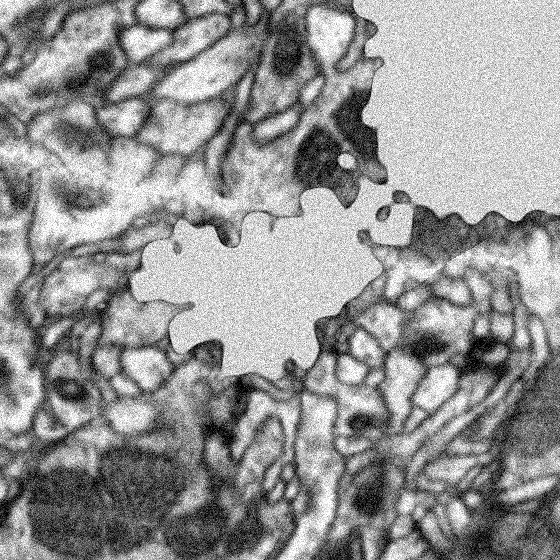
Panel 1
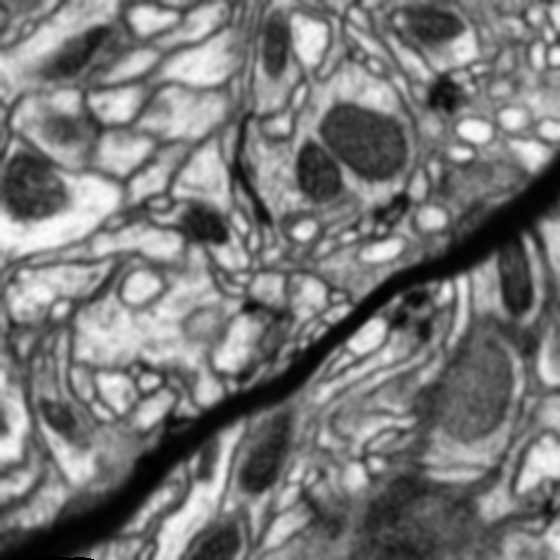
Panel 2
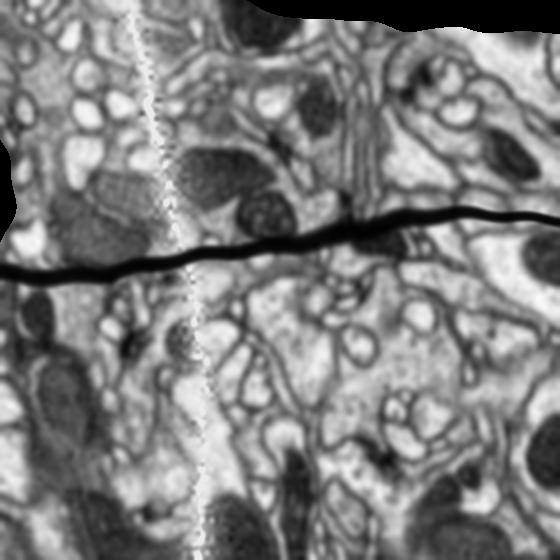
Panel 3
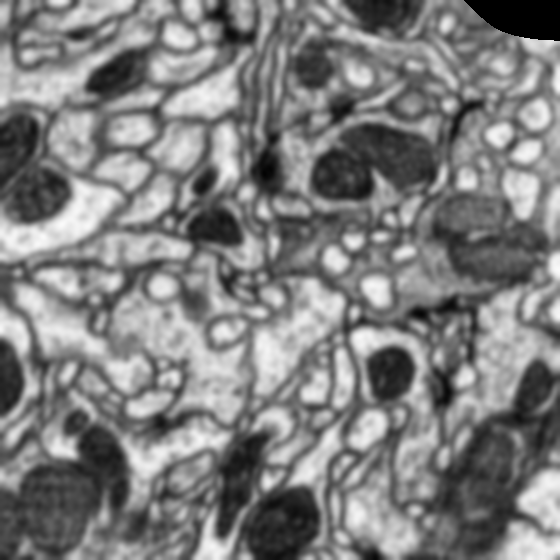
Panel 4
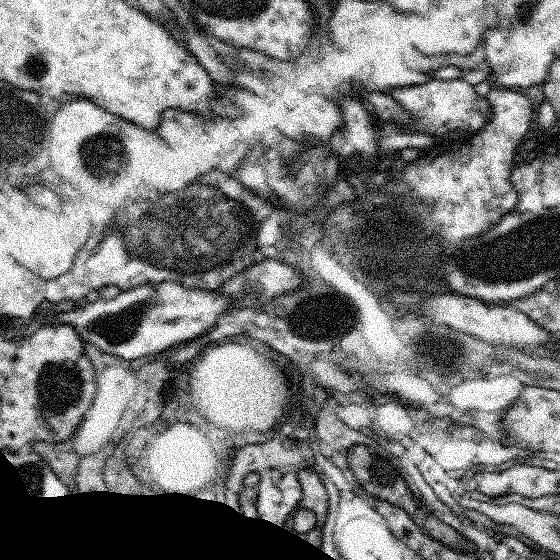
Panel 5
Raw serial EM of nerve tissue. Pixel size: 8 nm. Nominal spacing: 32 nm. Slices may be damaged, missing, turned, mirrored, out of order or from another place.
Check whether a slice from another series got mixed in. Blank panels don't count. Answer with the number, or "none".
5

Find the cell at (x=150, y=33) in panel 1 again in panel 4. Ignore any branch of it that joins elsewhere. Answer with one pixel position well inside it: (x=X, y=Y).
(x=176, y=35)

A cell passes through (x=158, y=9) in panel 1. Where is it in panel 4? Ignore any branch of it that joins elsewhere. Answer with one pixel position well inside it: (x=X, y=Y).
(x=193, y=10)

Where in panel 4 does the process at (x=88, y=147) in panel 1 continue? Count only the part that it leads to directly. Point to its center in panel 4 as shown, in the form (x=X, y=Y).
(x=74, y=136)

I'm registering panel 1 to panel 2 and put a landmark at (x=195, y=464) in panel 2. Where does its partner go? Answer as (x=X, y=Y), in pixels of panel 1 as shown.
(x=298, y=505)

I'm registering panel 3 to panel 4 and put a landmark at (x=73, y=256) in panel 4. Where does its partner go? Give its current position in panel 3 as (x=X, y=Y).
(x=506, y=309)

